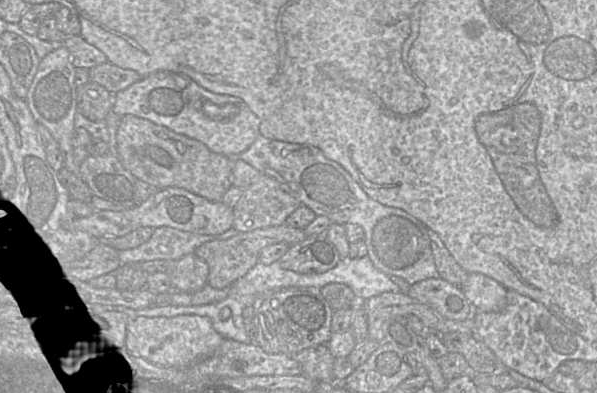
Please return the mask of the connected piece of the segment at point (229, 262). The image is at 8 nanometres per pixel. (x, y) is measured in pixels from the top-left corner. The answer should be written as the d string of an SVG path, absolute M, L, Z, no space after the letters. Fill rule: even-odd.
M286 225L256 229L250 232L239 232L236 236L226 240L206 242L195 249L193 254L205 261L208 265L207 285L215 289L224 289L244 276L258 263L260 251L266 246L286 243L293 245L304 241L308 236L303 229L292 228Z

